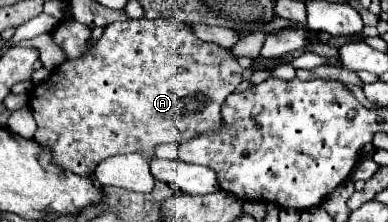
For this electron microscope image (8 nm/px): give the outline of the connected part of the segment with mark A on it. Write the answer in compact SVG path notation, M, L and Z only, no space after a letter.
M141 19L111 23L99 43L77 59L67 59L51 77L39 83L29 99L29 109L37 121L35 141L53 153L55 163L77 173L93 175L95 167L113 155L141 151L153 159L155 147L163 143L183 143L193 135L221 129L221 105L243 81L243 67L231 49L201 41L193 29L177 19Z

